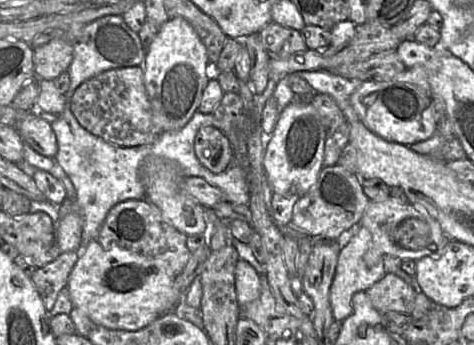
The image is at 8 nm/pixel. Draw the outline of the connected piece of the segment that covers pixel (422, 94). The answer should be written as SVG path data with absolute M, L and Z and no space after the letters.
M416 65L407 68L389 80L362 81L350 96L350 103L359 120L367 129L381 138L409 146L430 138L437 130L434 116L433 93L424 66Z

